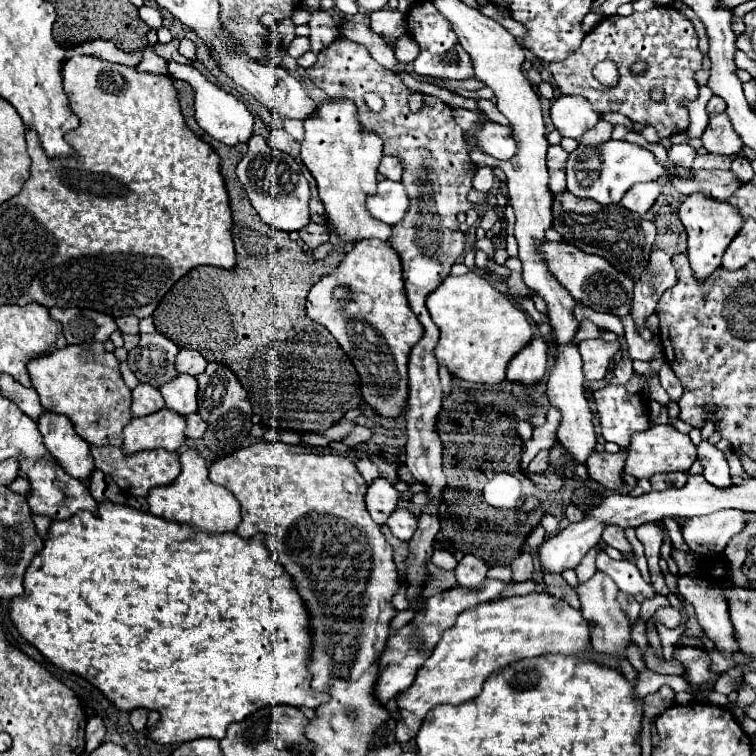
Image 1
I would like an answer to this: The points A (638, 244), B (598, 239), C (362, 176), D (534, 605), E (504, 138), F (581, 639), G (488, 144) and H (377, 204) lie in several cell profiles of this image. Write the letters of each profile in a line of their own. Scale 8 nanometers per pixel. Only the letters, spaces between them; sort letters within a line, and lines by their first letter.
A B
C
D F
E G
H

